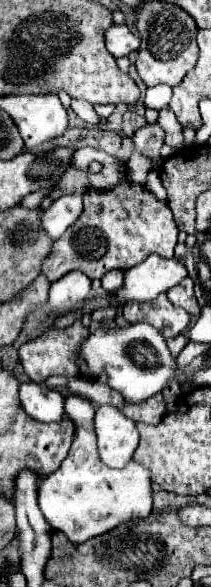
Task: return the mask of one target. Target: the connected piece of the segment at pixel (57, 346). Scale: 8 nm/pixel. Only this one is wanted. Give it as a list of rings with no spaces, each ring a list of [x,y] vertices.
[[[75,320],[67,328],[53,328],[49,336],[41,336],[41,340],[25,342],[19,348],[19,360],[23,364],[25,374],[33,382],[43,382],[49,376],[77,376],[73,372],[73,348],[89,334],[89,328]]]

